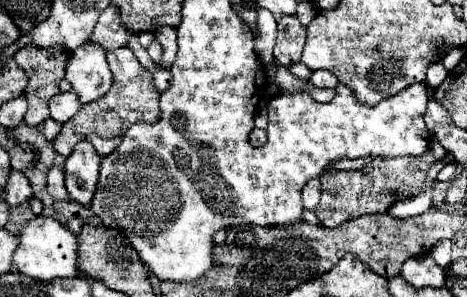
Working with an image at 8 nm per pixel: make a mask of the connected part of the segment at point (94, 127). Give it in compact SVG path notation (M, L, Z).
M121 47L115 49L111 53L107 53L107 61L111 65L111 73L113 73L113 85L109 89L109 93L101 99L97 99L95 103L87 103L83 105L77 115L63 125L61 133L57 135L57 139L53 141L53 149L63 155L69 157L73 147L87 139L89 143L93 143L93 147L97 149L97 153L101 157L109 155L111 151L115 151L115 147L121 143L123 133L137 121L147 121L153 123L159 119L159 93L155 89L153 83L153 75L139 65L137 57L131 53L131 49Z

